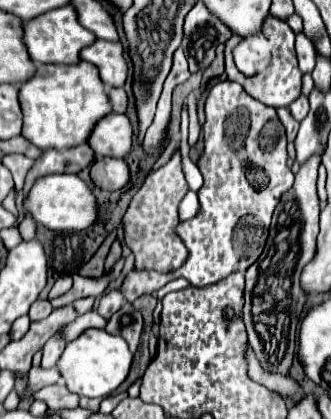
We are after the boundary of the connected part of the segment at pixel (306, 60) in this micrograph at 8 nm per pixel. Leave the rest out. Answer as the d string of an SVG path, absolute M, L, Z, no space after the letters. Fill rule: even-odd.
M303 32L297 34L297 58L299 58L299 70L303 74L309 74L315 66L315 48Z

